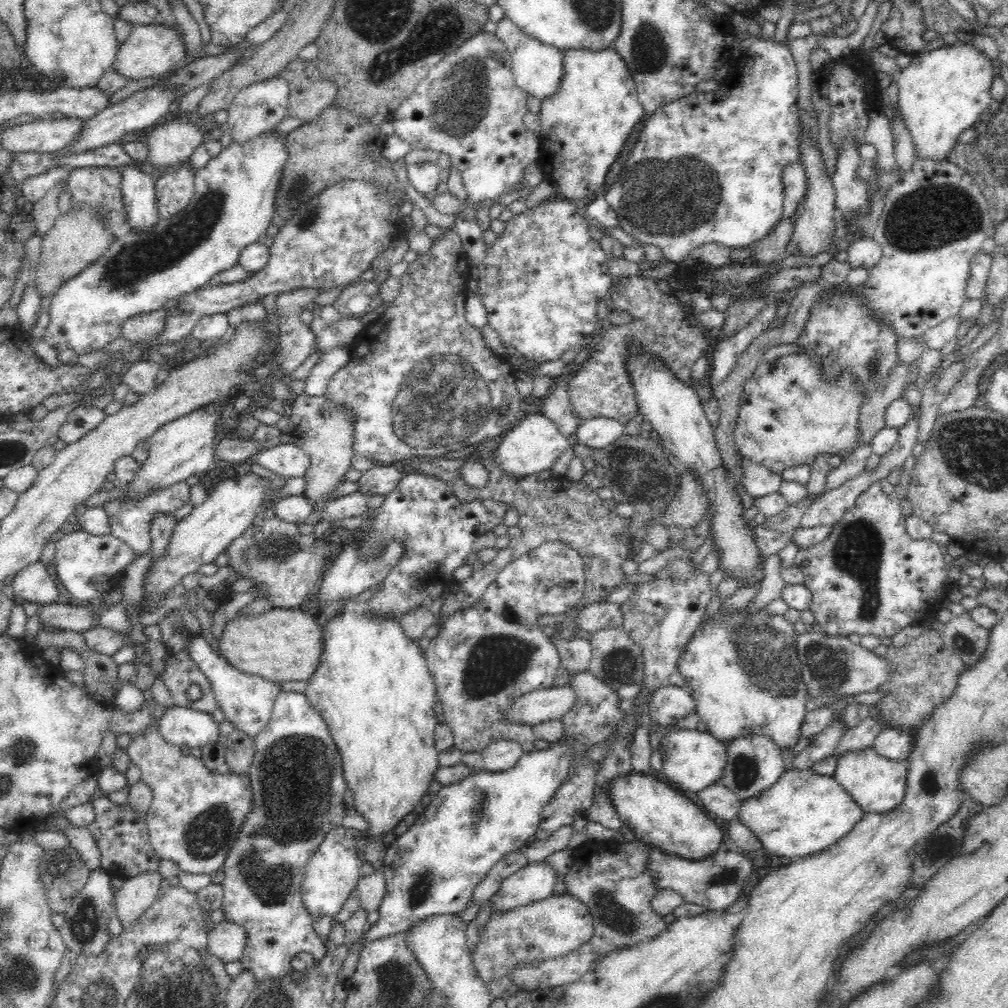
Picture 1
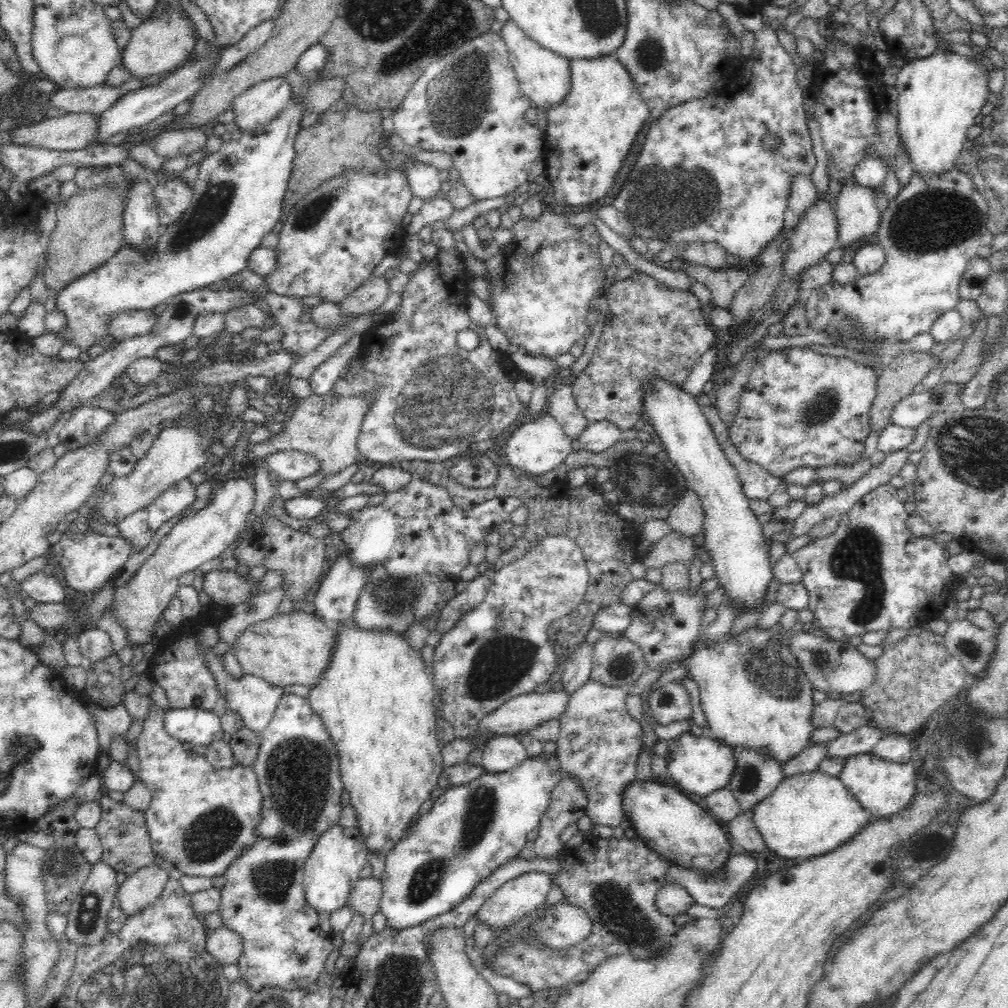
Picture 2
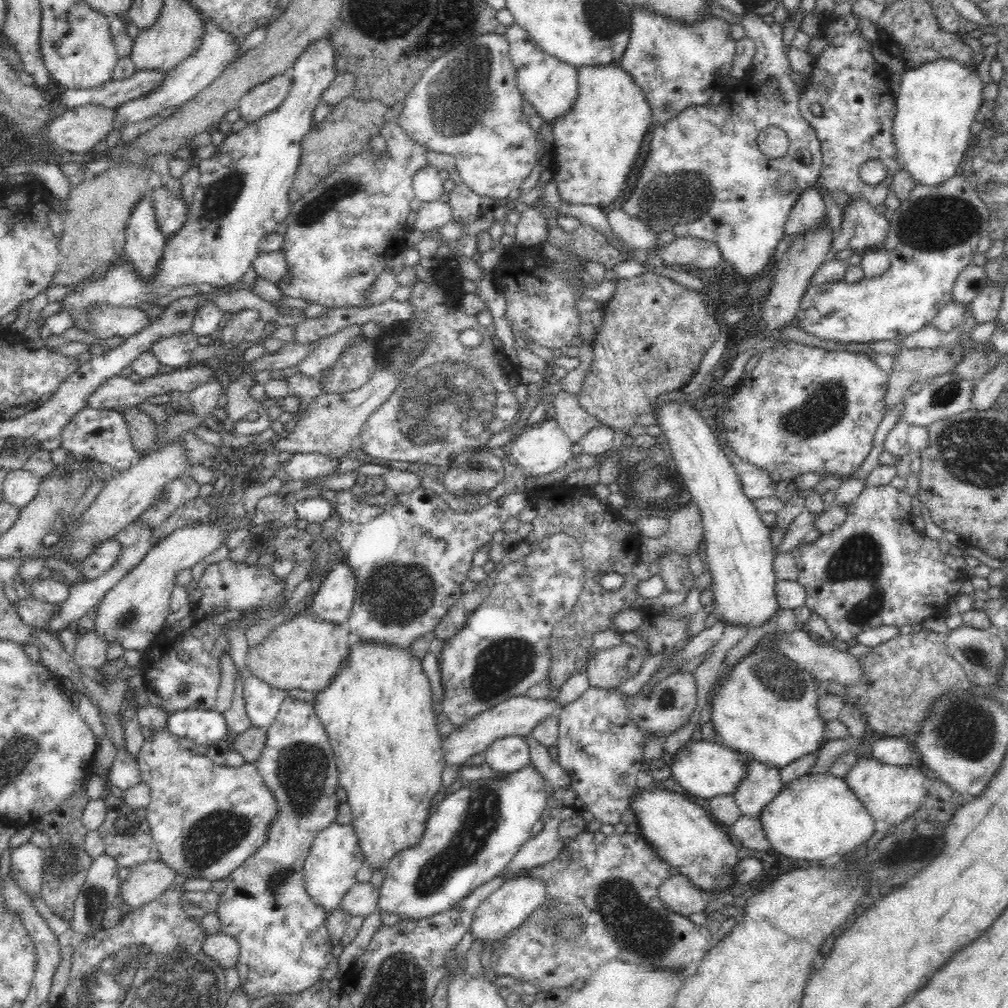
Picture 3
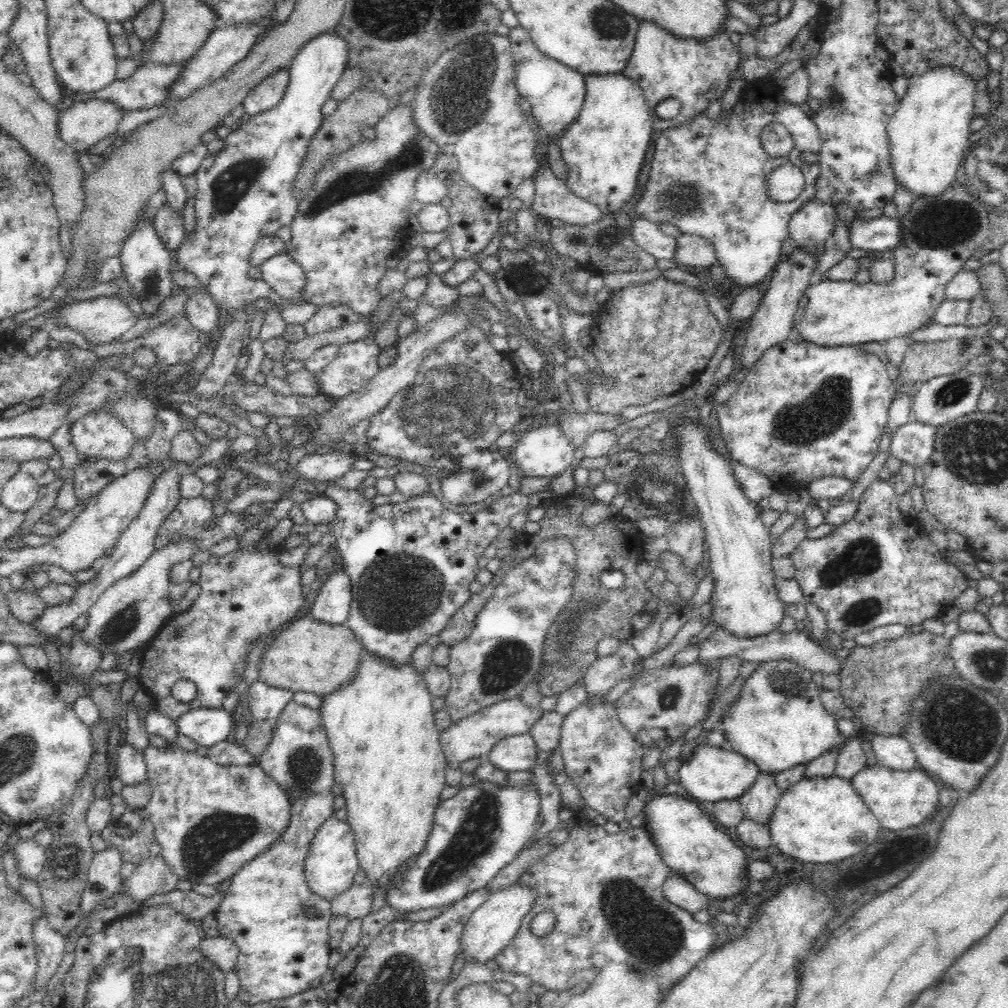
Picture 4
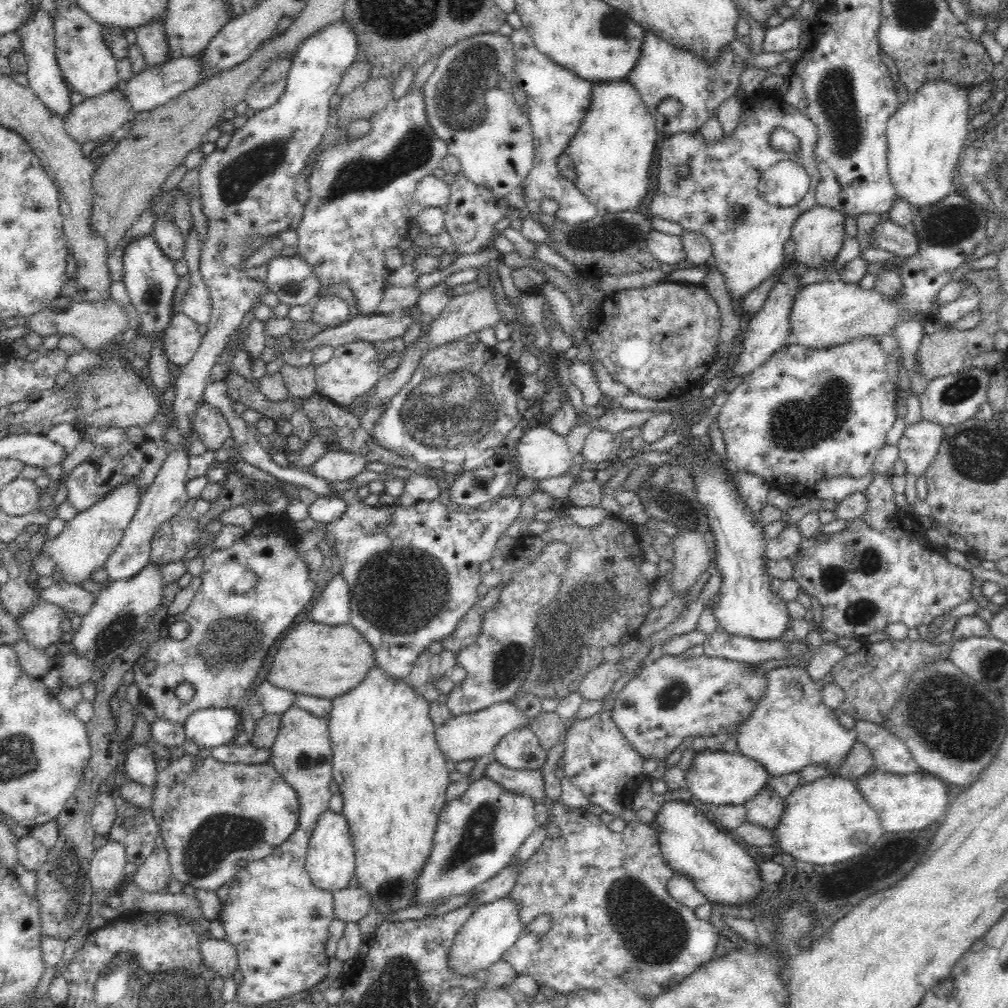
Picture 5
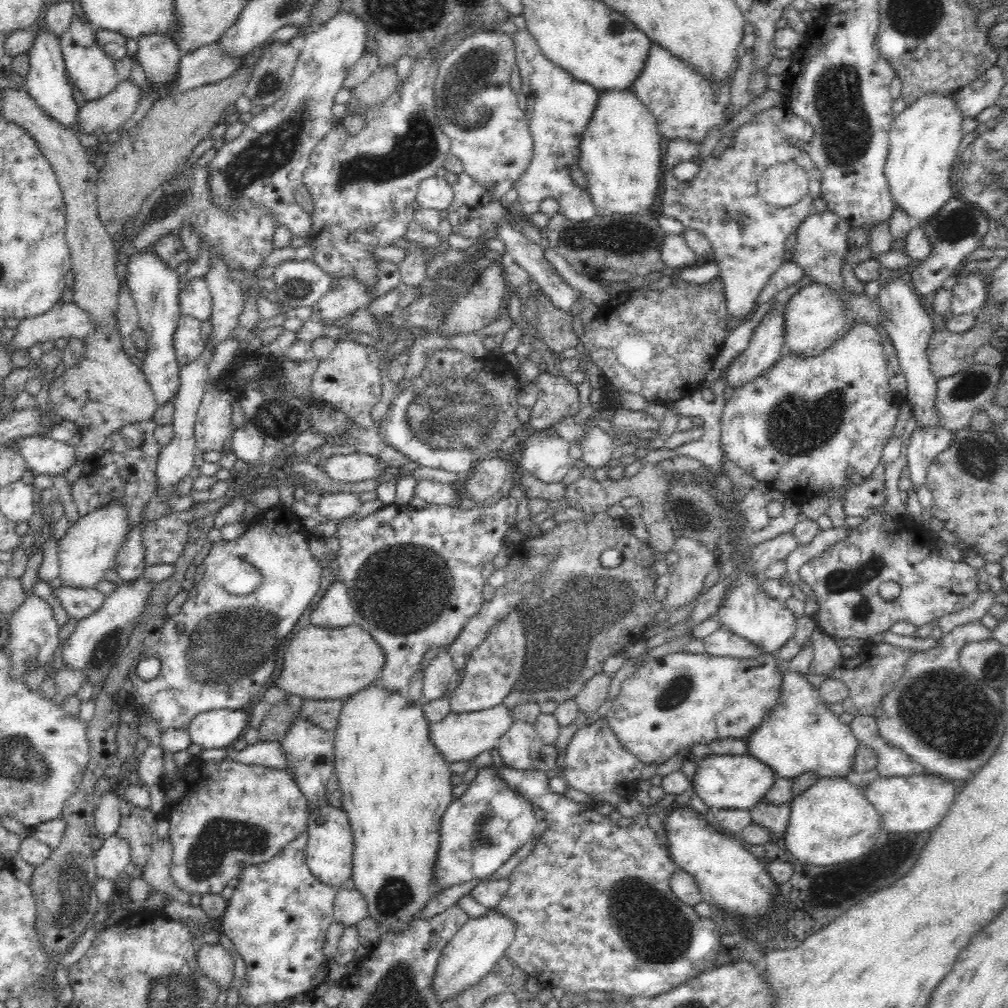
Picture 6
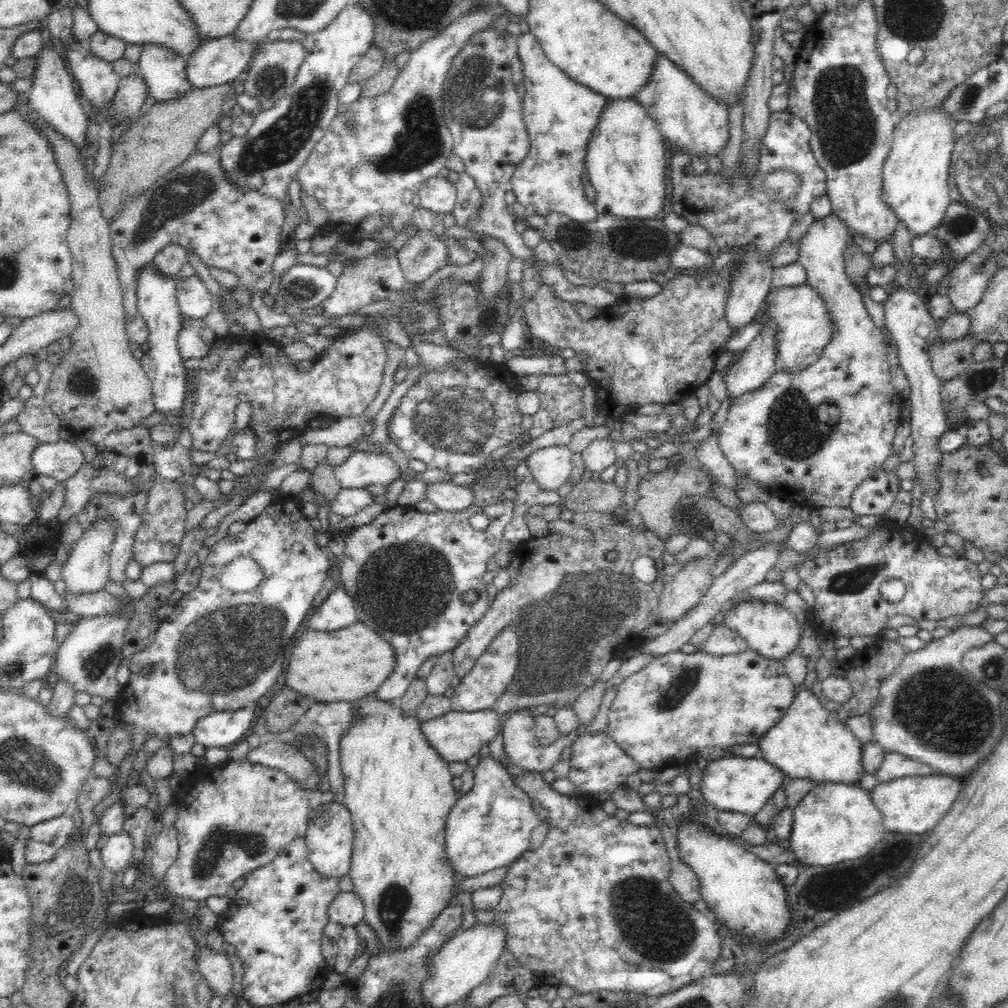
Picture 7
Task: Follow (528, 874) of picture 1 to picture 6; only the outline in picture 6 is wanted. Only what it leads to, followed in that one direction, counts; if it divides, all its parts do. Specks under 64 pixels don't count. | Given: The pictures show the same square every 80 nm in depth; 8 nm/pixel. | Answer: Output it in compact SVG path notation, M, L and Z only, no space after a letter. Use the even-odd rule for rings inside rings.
M488 908L480 916L470 917L458 929L448 946L444 948L433 982L439 1002L446 998L455 999L463 990L480 982L504 957L508 946L515 939L516 925L509 916L497 908Z

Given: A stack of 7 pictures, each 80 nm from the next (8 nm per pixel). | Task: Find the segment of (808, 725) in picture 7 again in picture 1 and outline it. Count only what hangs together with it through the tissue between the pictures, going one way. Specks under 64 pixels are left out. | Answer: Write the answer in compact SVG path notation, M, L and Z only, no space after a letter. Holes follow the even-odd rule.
M719 606L718 612L714 615L711 622L702 622L696 626L694 634L688 638L688 644L684 646L684 652L678 656L676 662L676 670L685 678L685 686L691 688L691 695L695 700L695 712L698 713L700 719L708 724L708 730L712 733L714 738L720 741L732 740L736 736L744 736L744 734L764 734L769 736L783 751L785 755L788 748L792 748L798 742L798 734L800 734L800 726L804 722L804 715L807 713L804 709L804 702L808 700L806 694L806 685L802 681L801 675L801 662L799 661L799 654L797 653L797 636L794 630L794 625L784 616L774 612L771 616L767 610L760 608L756 614L748 614L747 607L743 608L740 612L727 612L722 611L722 606Z

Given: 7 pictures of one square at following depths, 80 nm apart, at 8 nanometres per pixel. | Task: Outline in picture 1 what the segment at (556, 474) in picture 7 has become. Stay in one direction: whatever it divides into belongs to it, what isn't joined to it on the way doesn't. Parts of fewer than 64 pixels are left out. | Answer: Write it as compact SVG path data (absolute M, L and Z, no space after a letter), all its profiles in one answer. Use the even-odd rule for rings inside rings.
M540 413L528 414L517 421L495 446L492 459L498 464L498 468L511 478L524 478L536 477L538 473L549 471L569 444L566 437L556 429L556 425Z

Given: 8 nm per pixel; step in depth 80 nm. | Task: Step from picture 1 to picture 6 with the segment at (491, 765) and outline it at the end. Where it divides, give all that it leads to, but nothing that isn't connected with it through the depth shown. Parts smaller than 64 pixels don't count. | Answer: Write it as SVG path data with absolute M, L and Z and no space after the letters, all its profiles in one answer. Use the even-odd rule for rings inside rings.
M515 720L499 738L496 750L506 767L548 771L556 764L556 748L544 744L530 723Z

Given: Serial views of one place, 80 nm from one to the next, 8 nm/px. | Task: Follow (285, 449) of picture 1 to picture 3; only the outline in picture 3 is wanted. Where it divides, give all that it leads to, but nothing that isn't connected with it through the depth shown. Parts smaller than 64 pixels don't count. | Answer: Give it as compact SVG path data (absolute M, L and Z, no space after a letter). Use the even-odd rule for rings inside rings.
M292 453L287 461L280 462L279 474L290 481L310 481L334 471L340 461L318 453Z

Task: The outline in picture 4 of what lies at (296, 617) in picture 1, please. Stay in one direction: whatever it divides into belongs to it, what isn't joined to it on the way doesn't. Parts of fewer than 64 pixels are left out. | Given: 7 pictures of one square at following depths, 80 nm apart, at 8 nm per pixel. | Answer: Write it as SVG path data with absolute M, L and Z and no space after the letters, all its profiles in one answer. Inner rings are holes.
M308 617L292 622L284 630L280 629L271 639L260 659L259 678L271 687L321 696L336 692L354 678L358 658L365 650L345 624L327 624Z

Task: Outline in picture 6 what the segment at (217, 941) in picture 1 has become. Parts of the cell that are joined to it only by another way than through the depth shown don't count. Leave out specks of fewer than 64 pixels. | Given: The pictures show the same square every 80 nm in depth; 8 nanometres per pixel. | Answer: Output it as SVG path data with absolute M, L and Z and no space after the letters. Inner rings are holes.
M219 942L204 943L198 945L198 965L202 972L215 980L220 985L221 990L230 986L232 976L234 976L235 962L228 949Z

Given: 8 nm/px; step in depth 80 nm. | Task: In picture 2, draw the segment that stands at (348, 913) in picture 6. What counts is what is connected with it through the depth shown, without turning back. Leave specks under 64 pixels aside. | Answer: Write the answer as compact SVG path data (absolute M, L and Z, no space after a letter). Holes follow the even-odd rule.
M370 876L370 878L360 878L350 892L347 903L355 910L363 914L364 922L358 940L355 941L357 948L362 948L364 942L372 934L372 916L379 911L379 906L383 896L384 885L382 880Z

